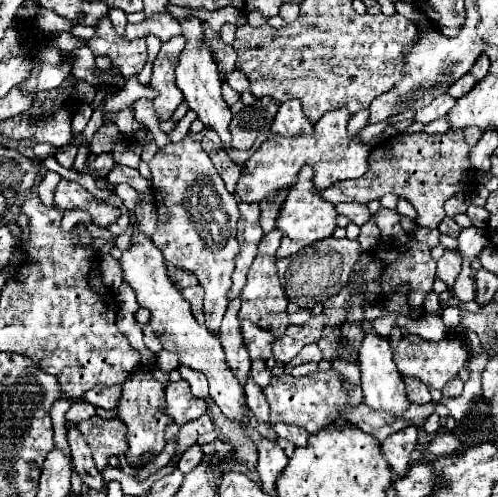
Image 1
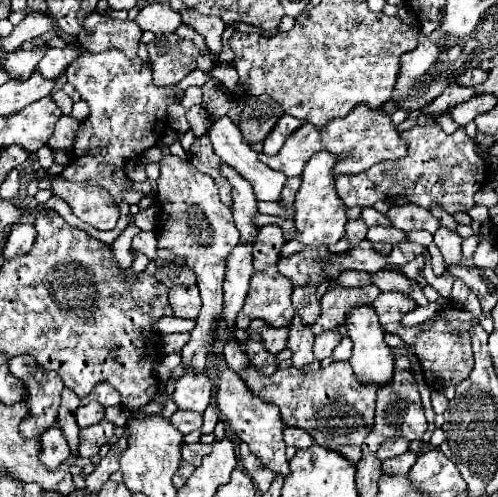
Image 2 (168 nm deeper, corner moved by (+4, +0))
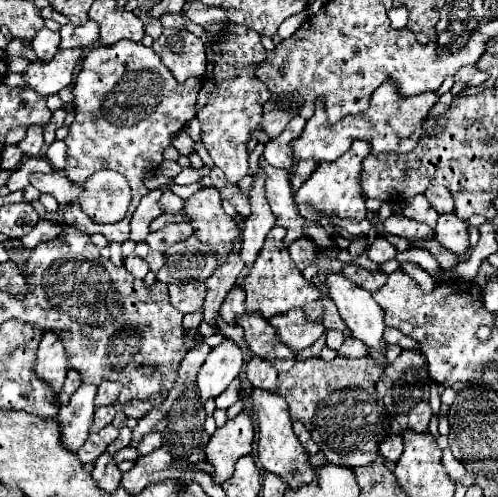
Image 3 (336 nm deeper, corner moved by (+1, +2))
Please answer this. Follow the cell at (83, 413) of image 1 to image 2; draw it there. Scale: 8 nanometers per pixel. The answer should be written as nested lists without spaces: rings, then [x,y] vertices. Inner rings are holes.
[[[91,401],[89,405],[83,405],[77,409],[77,425],[79,427],[91,427],[91,425],[97,425],[105,415],[105,407],[97,401]]]

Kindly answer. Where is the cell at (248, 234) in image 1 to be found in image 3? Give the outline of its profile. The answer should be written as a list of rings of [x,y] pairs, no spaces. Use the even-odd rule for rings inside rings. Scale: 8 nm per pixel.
[[[232,23],[216,25],[210,29],[214,35],[214,43],[206,49],[208,67],[204,75],[204,87],[198,93],[196,117],[202,127],[202,143],[208,149],[212,161],[224,171],[226,179],[234,185],[240,183],[248,175],[248,137],[250,131],[260,125],[262,105],[268,101],[268,87],[256,79],[254,63],[264,61],[264,47],[260,43],[260,35],[254,29],[238,27]]]

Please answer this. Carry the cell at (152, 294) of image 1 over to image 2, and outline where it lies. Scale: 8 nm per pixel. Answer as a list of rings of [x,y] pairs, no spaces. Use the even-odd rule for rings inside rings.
[[[213,357],[211,363],[215,365],[215,373],[217,373],[217,387],[219,387],[217,389],[217,407],[219,407],[221,417],[231,425],[231,429],[237,433],[237,437],[249,445],[249,449],[261,459],[261,463],[267,469],[287,477],[289,475],[289,461],[285,457],[285,441],[283,441],[283,427],[285,425],[281,421],[277,405],[257,399],[257,395],[253,395],[249,391],[245,381],[239,379],[235,375],[235,371],[231,371],[221,357]]]

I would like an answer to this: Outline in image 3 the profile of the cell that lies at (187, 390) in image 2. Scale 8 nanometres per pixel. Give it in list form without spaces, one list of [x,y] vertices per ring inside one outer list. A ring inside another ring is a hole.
[[[226,339],[208,355],[208,363],[198,373],[198,401],[204,405],[208,399],[216,399],[240,373],[244,355],[240,347]]]

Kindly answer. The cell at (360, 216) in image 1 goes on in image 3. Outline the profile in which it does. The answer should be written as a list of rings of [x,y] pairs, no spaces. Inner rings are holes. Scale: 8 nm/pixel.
[[[390,215],[390,217],[382,219],[382,227],[390,235],[400,235],[400,237],[408,237],[408,239],[428,239],[434,233],[426,225],[420,225],[402,215]]]

